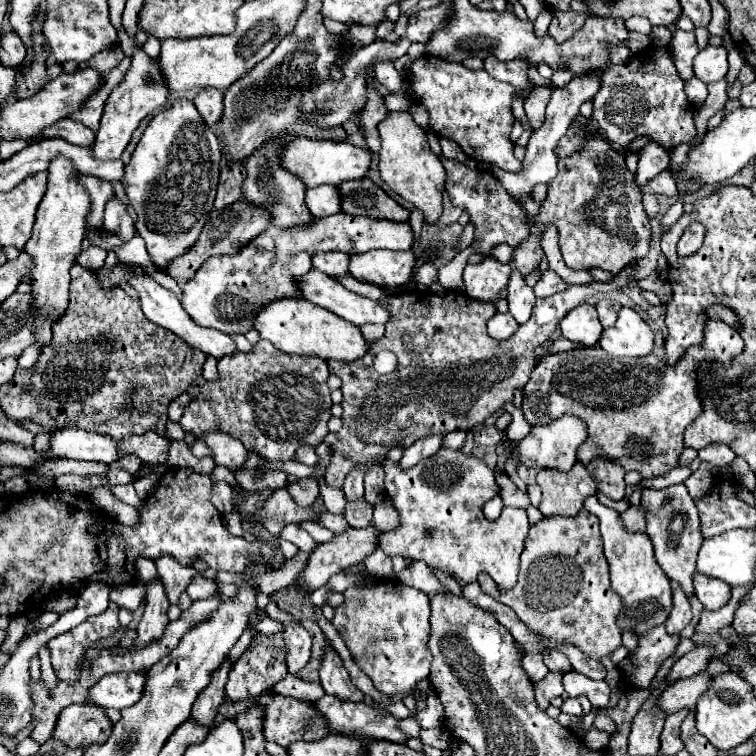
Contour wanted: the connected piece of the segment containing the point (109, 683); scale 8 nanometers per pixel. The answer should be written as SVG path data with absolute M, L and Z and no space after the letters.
M114 672L112 676L104 676L104 680L98 680L86 696L88 704L94 704L98 708L116 708L122 710L126 706L136 704L140 700L140 692L144 690L144 676L138 672Z

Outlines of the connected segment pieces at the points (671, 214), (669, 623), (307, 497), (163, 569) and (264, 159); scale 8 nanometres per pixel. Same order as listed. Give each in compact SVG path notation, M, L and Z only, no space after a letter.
M678 200L678 204L676 204L674 208L668 208L668 212L662 216L662 222L660 222L660 226L662 226L662 234L666 234L668 228L672 228L672 224L684 214L684 210L682 210L680 206L682 206L682 200Z
M676 588L674 590L674 608L672 608L672 612L670 612L668 620L666 620L666 630L670 634L678 634L690 624L690 620L692 620L690 602L688 602L686 594L680 588Z
M300 478L298 482L288 484L288 492L298 506L310 506L318 498L318 480L316 478Z
M160 556L160 560L156 560L156 566L170 604L178 604L180 594L198 572L194 568L180 568L180 564L176 564L176 558L172 556Z
M288 136L284 140L268 140L262 142L248 158L246 158L246 180L242 182L242 196L256 208L262 208L268 212L270 216L270 224L280 228L280 230L288 230L288 228L302 228L302 226L310 226L314 222L314 216L308 212L306 204L304 204L304 182L288 172L282 162L280 162L280 152L286 148L288 144Z

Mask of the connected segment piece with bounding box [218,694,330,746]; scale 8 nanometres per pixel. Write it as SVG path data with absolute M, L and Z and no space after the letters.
M260 694L260 696L252 696L252 698L246 698L246 700L230 700L224 696L218 712L228 718L228 720L234 720L238 714L246 712L248 708L252 706L258 706L264 710L264 724L262 724L262 730L264 730L264 736L266 740L270 742L276 742L280 746L288 746L296 740L320 740L324 738L328 732L328 724L324 724L324 718L322 716L316 716L316 708L312 708L312 704L308 702L300 702L300 700L294 700L294 698L286 698L286 696L280 696L280 694Z

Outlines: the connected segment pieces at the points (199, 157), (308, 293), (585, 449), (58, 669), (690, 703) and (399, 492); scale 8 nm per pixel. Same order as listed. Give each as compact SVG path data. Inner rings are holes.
M186 98L158 112L144 130L120 182L138 214L136 230L144 238L150 258L160 270L200 236L214 210L220 160L222 150L216 134L204 124L196 106Z
M312 268L304 276L296 276L298 294L310 302L314 302L320 308L326 308L334 312L336 316L344 318L350 324L362 326L362 324L386 324L388 322L388 310L382 308L378 302L358 296L350 290L346 290L340 282L330 278L328 274Z
M708 320L706 324L706 336L704 344L700 348L690 348L688 356L680 364L668 366L662 364L656 356L642 356L632 358L630 364L620 362L618 358L608 356L600 348L584 348L584 350L572 350L572 352L560 352L560 354L548 354L544 356L538 366L532 370L532 376L528 384L524 386L524 404L522 412L528 424L550 424L552 420L572 414L588 424L588 440L580 446L578 460L588 464L596 452L604 452L610 460L616 460L626 472L638 470L642 478L652 478L666 474L668 470L676 468L678 456L684 450L682 434L684 428L700 416L700 398L696 396L696 368L700 360L716 358L722 364L728 364L732 356L740 354L740 348L744 346L740 334L724 324L722 320Z
M110 602L106 612L90 616L76 628L52 638L46 644L46 648L52 652L52 668L62 682L76 684L76 680L80 680L80 658L92 644L112 636L118 630L118 610L120 608Z
M716 658L706 668L706 672L702 672L700 676L690 676L686 680L678 680L676 684L672 684L672 688L668 688L668 692L660 694L660 698L656 700L656 706L666 716L678 712L680 708L694 708L696 700L700 698L700 692L704 692L704 688L708 688L708 676L712 676L712 672L726 672L726 670L730 670L730 668L724 666L724 662L720 662Z
M438 450L428 460L416 464L408 472L398 468L398 462L384 460L384 484L386 494L394 500L396 510L400 512L400 526L384 536L380 536L380 548L388 556L402 556L410 560L424 560L428 566L438 566L448 574L456 576L460 582L474 582L480 572L488 572L492 580L498 584L498 590L510 590L518 580L520 554L524 550L524 540L530 530L526 510L505 506L499 518L490 522L482 514L482 506L494 494L498 494L498 486L492 470L478 458L466 456L460 450Z

